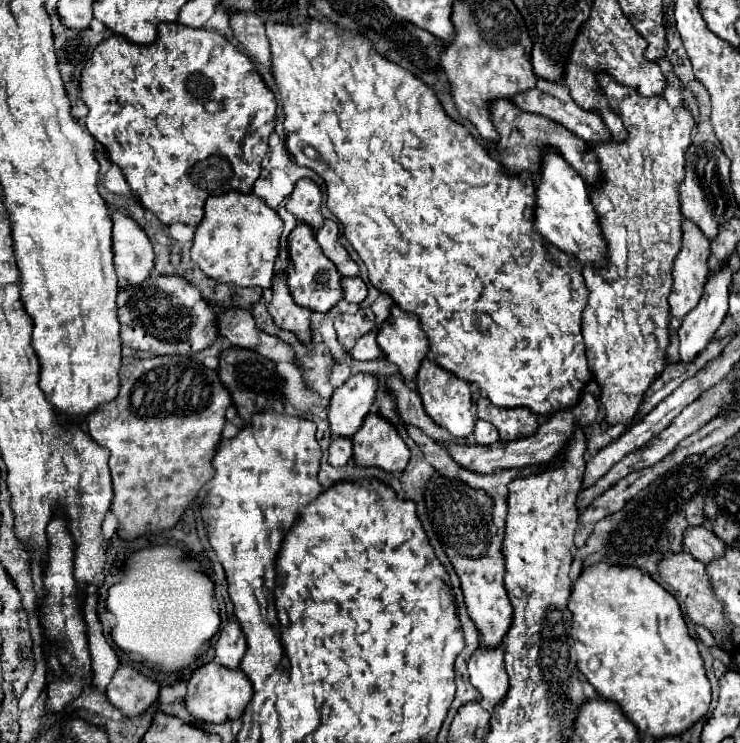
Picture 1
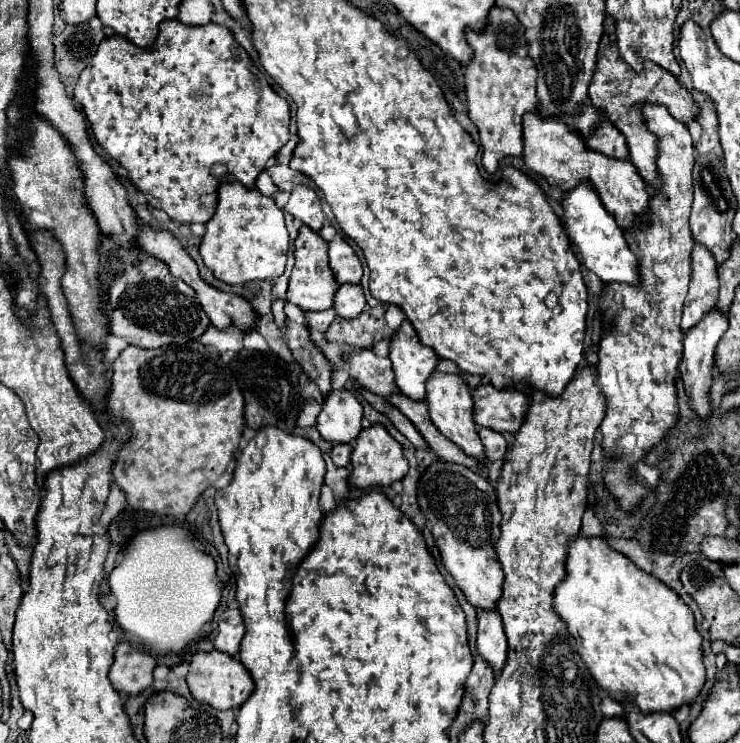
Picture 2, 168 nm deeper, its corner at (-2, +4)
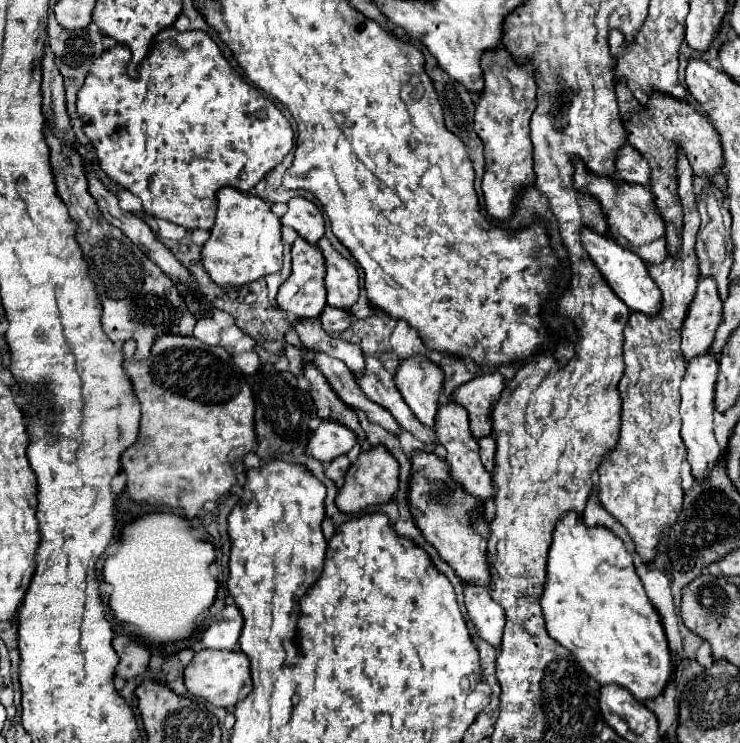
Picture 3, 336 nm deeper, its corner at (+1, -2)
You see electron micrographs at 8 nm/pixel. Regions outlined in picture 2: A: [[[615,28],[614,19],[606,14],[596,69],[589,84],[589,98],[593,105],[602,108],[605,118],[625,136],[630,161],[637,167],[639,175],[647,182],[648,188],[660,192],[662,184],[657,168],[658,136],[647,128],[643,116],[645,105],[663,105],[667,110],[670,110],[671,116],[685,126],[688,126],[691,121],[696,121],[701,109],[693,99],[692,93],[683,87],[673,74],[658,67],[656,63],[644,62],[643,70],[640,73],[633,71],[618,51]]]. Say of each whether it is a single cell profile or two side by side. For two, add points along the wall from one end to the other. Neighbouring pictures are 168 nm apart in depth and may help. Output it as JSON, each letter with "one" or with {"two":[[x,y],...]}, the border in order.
{"A":"one"}

